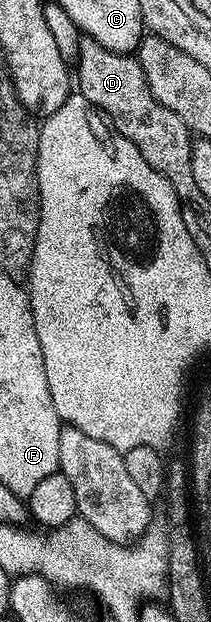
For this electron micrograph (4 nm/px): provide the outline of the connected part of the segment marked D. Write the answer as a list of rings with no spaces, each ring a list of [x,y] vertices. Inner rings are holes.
[[[86,39],[81,42],[76,65],[77,92],[95,109],[105,114],[109,124],[115,130],[119,129],[117,132],[140,156],[172,183],[193,182],[194,165],[190,162],[191,134],[182,118],[165,109],[152,95],[137,56],[117,53],[92,39]]]

